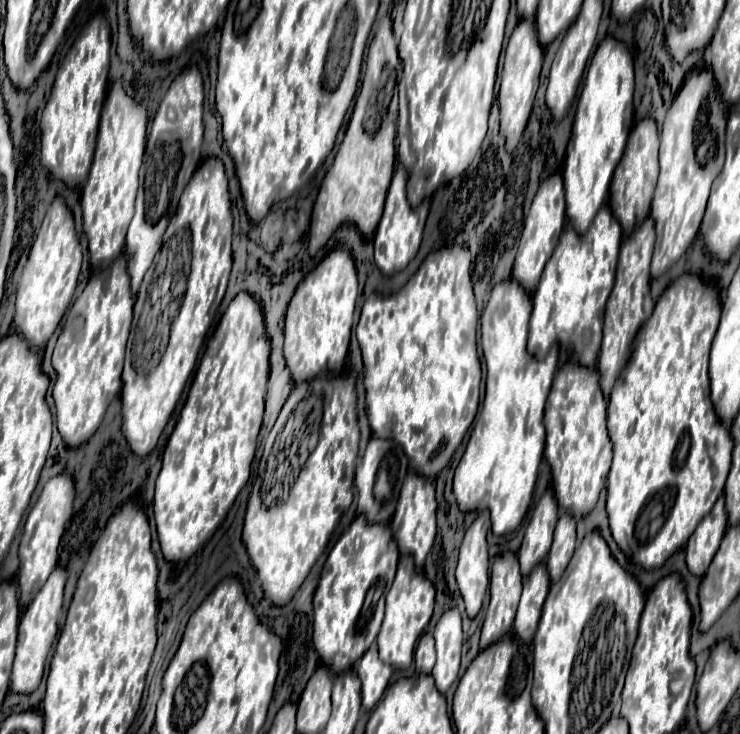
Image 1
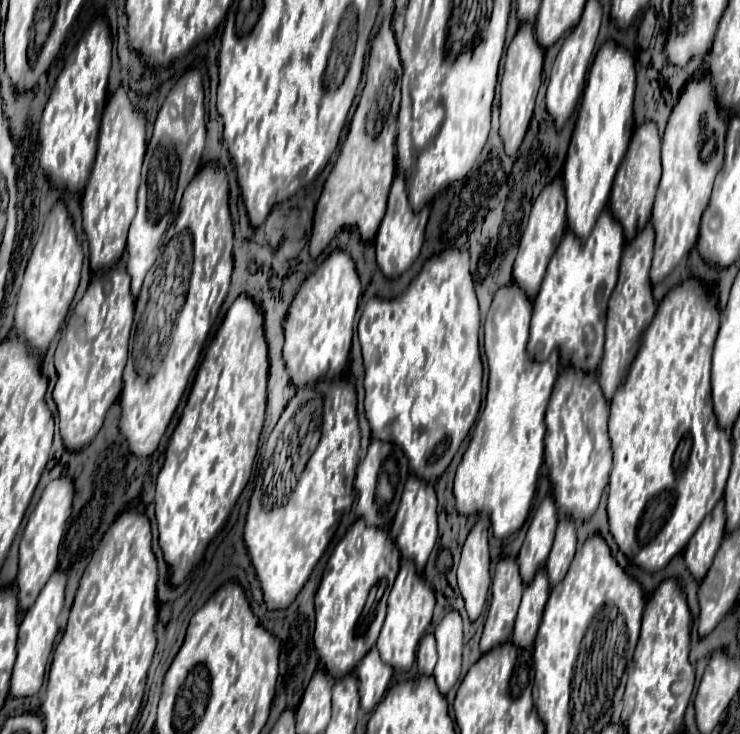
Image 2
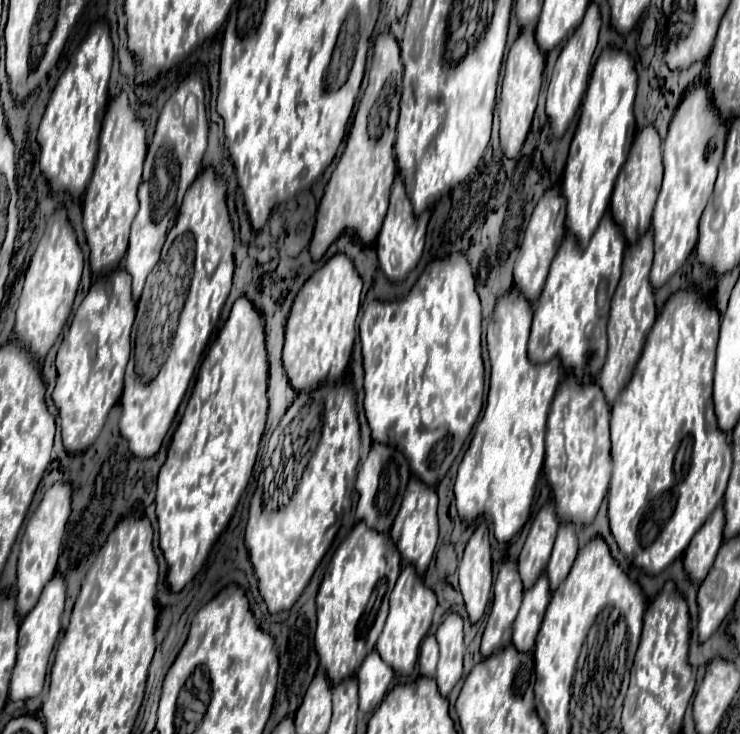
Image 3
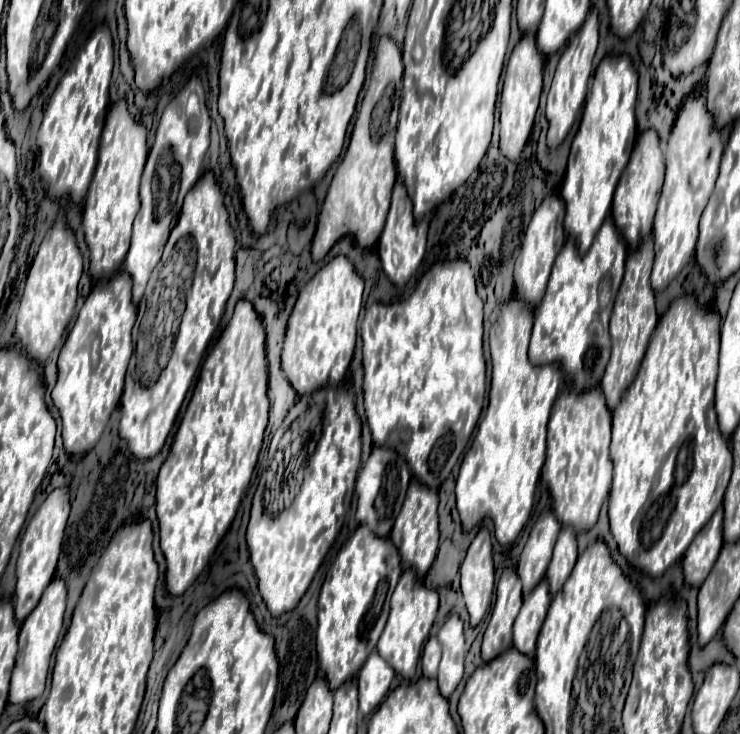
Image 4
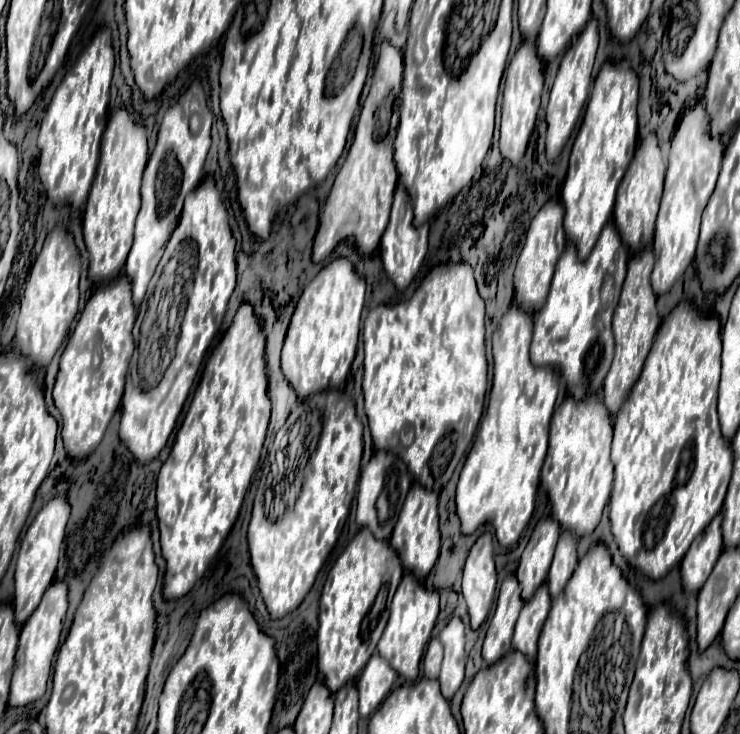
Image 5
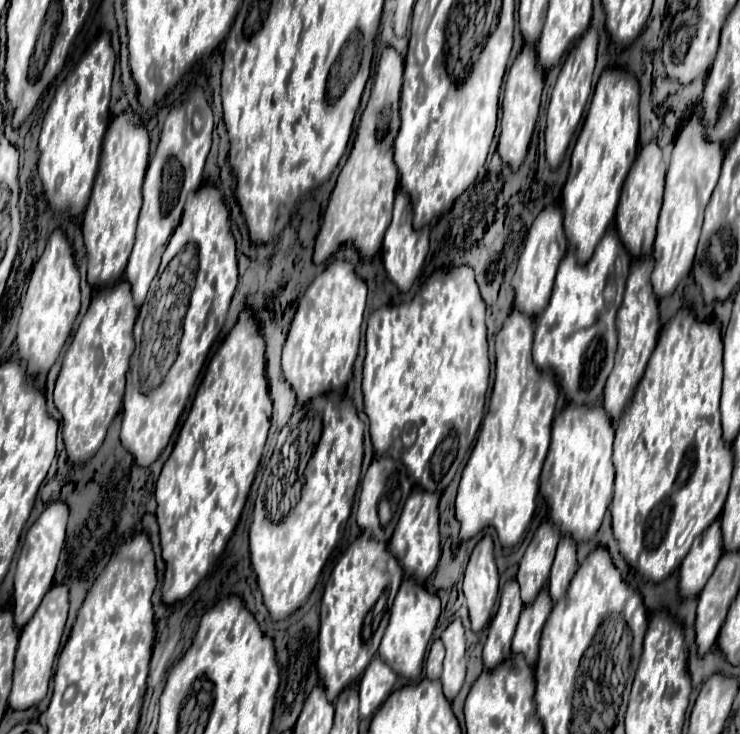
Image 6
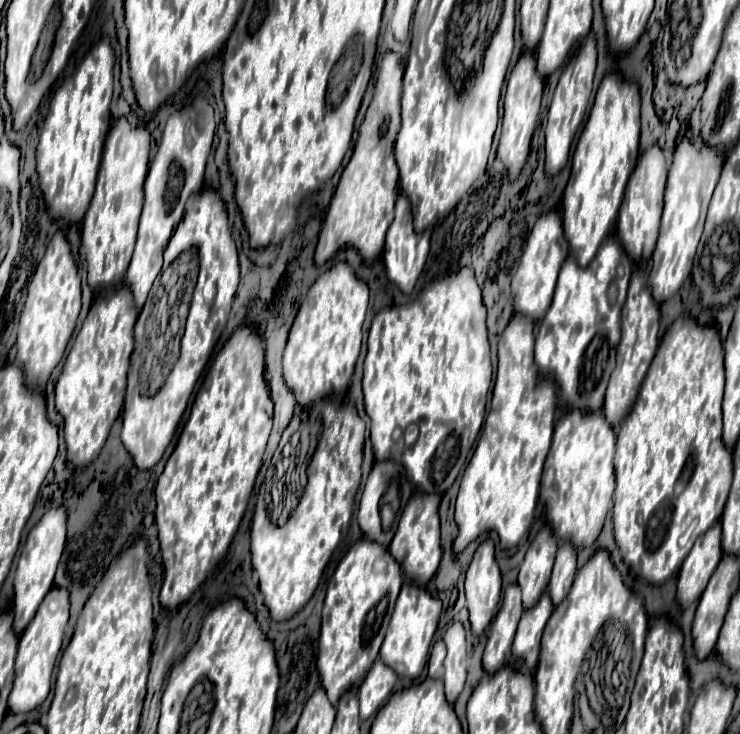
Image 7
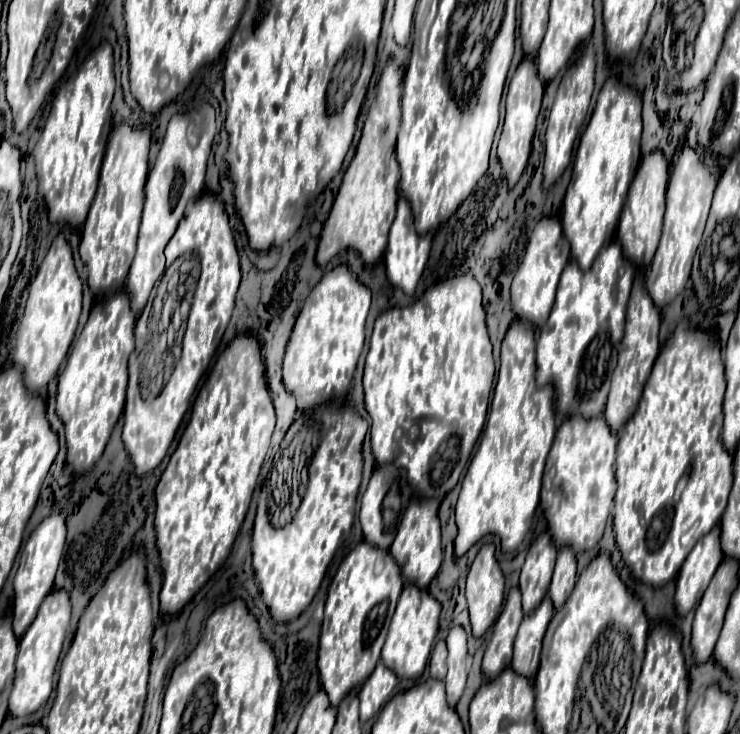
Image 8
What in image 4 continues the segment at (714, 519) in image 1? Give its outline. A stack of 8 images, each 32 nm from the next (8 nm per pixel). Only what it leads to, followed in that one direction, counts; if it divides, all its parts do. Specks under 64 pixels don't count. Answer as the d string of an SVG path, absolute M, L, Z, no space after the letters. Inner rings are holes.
M718 508L714 516L708 520L708 524L694 536L692 544L684 554L682 568L684 578L690 586L700 586L706 580L722 544L722 508Z

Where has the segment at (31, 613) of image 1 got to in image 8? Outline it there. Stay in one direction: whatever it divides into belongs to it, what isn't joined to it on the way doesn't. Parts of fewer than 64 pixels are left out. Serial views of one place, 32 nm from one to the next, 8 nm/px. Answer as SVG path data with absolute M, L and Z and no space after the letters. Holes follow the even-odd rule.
M52 590L50 596L42 602L42 608L38 610L38 616L34 618L34 624L24 632L18 646L18 658L16 658L16 678L13 681L10 693L10 714L12 716L28 716L36 712L50 696L52 692L52 676L56 670L58 656L62 652L66 628L70 622L70 600L66 590Z

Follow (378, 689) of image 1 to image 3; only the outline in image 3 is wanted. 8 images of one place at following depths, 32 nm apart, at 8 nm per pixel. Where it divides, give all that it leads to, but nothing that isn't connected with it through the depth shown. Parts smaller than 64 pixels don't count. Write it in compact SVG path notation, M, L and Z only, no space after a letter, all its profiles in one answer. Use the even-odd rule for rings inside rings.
M372 650L364 662L360 664L356 678L360 684L360 710L362 712L372 712L388 692L388 686L392 682L394 670L382 662L380 654Z

